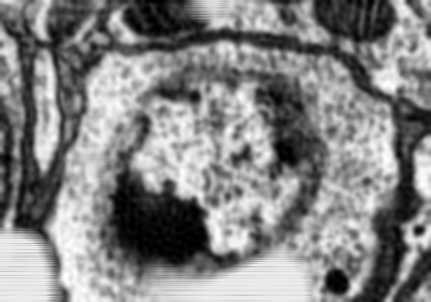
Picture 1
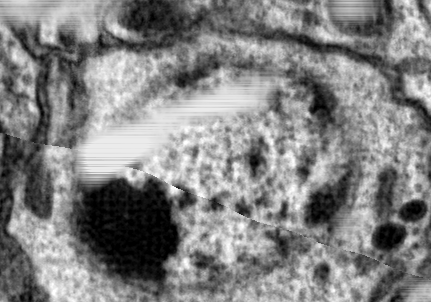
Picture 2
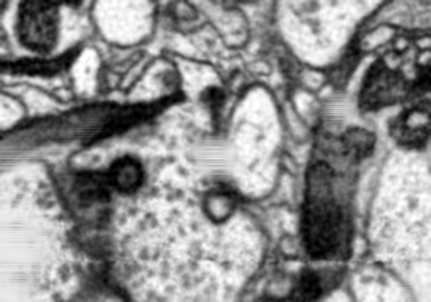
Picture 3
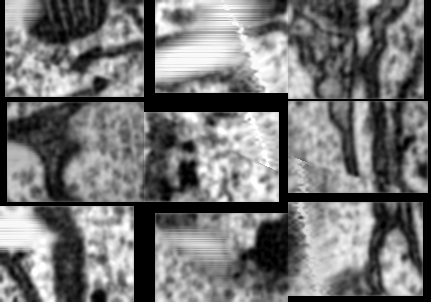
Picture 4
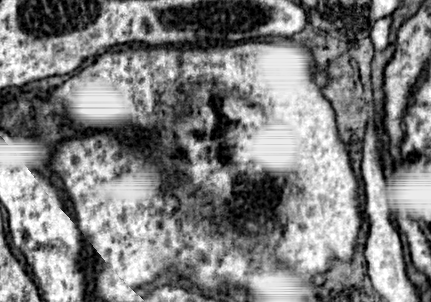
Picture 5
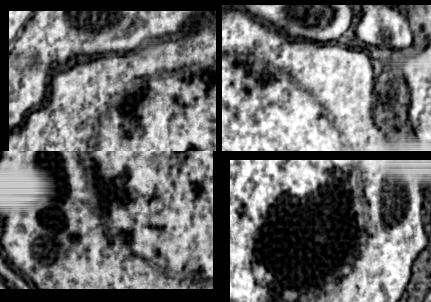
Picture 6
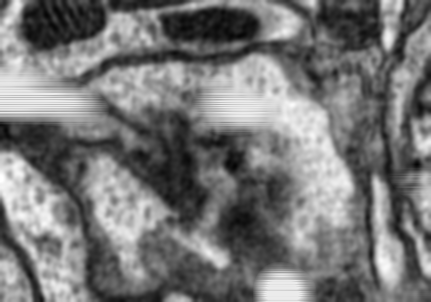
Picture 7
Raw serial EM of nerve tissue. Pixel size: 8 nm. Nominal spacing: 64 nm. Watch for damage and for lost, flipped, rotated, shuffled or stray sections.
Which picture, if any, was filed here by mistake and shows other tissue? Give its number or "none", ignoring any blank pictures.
3

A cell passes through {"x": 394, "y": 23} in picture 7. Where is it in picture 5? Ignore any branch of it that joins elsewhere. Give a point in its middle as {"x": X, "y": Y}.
{"x": 381, "y": 30}

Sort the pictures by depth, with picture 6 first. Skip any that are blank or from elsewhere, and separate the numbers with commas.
6, 2, 1, 4, 5, 7

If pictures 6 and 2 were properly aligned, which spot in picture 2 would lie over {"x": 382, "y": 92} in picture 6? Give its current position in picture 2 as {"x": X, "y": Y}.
{"x": 67, "y": 92}

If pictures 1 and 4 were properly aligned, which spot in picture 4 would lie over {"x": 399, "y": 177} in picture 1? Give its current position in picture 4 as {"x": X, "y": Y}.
{"x": 52, "y": 188}

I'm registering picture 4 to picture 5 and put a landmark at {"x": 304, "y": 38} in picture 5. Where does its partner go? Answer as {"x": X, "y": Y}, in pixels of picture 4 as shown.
{"x": 288, "y": 32}

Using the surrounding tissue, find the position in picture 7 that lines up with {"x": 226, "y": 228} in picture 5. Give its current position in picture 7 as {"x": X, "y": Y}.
{"x": 233, "y": 235}

